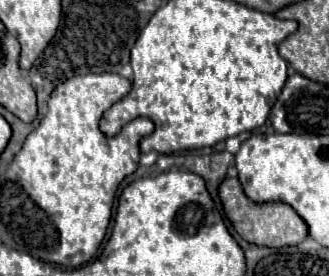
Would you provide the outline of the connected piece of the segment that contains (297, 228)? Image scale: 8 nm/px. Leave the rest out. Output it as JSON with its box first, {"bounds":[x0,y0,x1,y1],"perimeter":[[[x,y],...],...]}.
{"bounds":[219,176,309,248],"perimeter":[[[227,176],[219,186],[219,196],[221,196],[225,214],[231,220],[235,232],[251,244],[267,246],[267,248],[287,248],[287,246],[301,244],[309,236],[309,226],[305,224],[305,220],[289,204],[285,204],[285,202],[255,204],[245,196],[245,192],[243,192],[237,178]]]}

